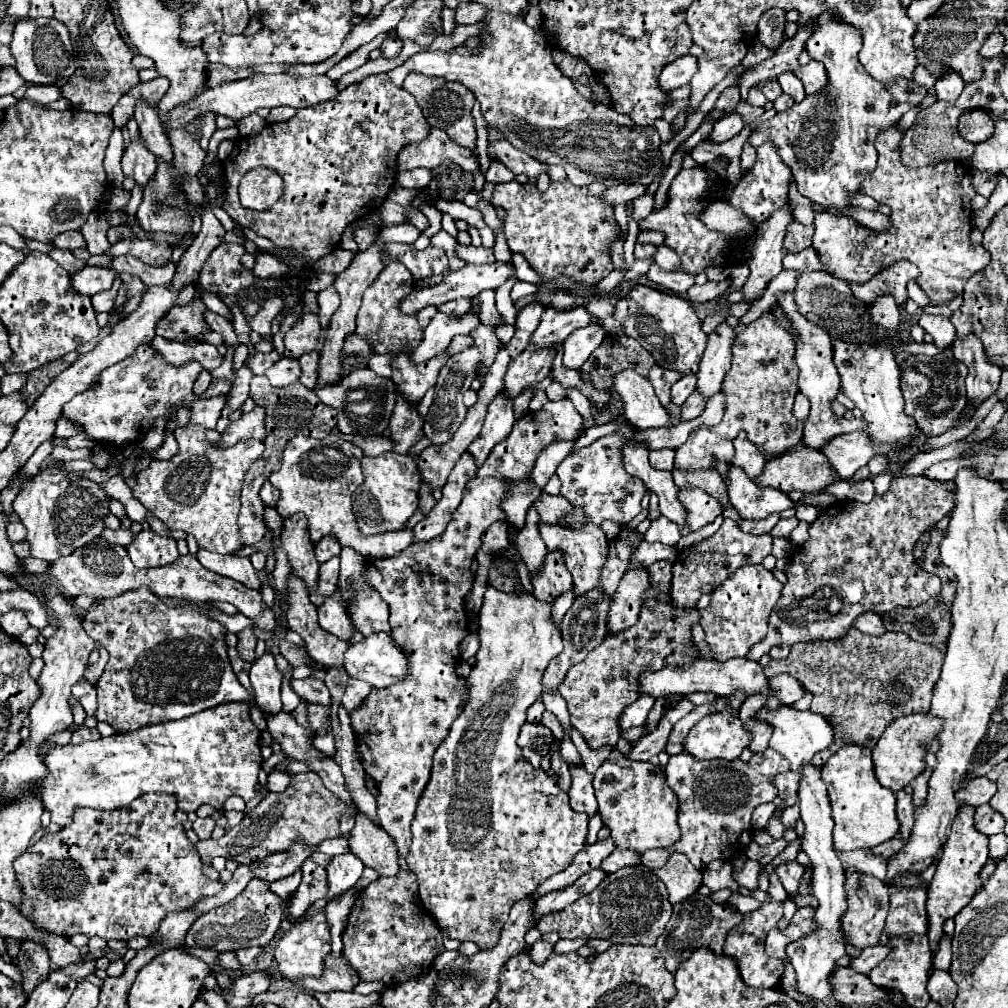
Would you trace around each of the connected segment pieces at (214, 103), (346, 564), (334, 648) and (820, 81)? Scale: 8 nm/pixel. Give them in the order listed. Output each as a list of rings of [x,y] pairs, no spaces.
[[[252,75],[248,79],[240,79],[240,81],[230,81],[218,87],[209,88],[208,91],[202,91],[202,95],[198,95],[198,99],[176,107],[170,117],[168,117],[168,127],[182,127],[186,123],[190,123],[196,115],[204,115],[208,111],[226,115],[230,119],[234,119],[236,123],[246,117],[252,115],[256,109],[260,107],[280,107],[280,105],[290,105],[294,109],[302,109],[302,107],[312,107],[324,101],[334,99],[340,93],[338,89],[338,81],[330,79],[328,75],[312,75],[310,79],[294,79],[292,75]]]
[[[344,547],[340,553],[340,589],[344,599],[348,597],[348,611],[356,629],[368,635],[368,629],[378,633],[390,633],[388,605],[376,591],[370,591],[366,579],[362,579],[366,559],[352,547]]]
[[[290,577],[288,581],[288,603],[288,627],[304,639],[310,657],[324,667],[342,669],[342,655],[346,653],[350,643],[338,639],[318,625],[318,613],[310,603],[306,585],[296,577]]]
[[[810,61],[808,65],[800,65],[794,75],[804,83],[804,89],[808,95],[822,91],[822,87],[828,83],[826,69],[822,67],[820,61]]]

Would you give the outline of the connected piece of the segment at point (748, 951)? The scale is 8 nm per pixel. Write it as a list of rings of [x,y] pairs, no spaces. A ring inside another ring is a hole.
[[[776,873],[770,875],[770,889],[768,893],[772,895],[772,901],[774,903],[764,903],[760,909],[744,915],[742,923],[736,925],[734,929],[730,929],[728,937],[726,937],[726,945],[724,945],[724,955],[732,955],[736,957],[738,961],[738,967],[740,967],[740,975],[744,979],[746,985],[750,987],[776,987],[780,977],[782,977],[782,971],[784,971],[784,963],[780,959],[770,959],[766,953],[764,953],[764,941],[766,941],[766,935],[772,927],[776,927],[776,923],[782,919],[782,901],[788,897],[786,889],[782,887],[780,879],[776,877]]]

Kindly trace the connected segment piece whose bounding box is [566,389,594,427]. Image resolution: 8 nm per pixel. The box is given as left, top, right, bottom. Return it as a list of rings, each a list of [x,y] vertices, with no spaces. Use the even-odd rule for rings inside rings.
[[[570,389],[568,393],[566,393],[566,397],[574,403],[574,407],[578,409],[578,413],[584,417],[584,427],[592,427],[594,423],[590,421],[590,401],[580,393],[580,391],[574,391],[574,389]]]

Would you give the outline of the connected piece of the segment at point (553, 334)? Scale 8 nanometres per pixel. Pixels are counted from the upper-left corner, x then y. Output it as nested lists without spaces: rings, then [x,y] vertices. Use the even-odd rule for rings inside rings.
[[[574,307],[570,311],[550,311],[546,309],[542,313],[542,321],[538,325],[538,329],[534,331],[532,339],[536,345],[550,345],[550,343],[562,343],[572,331],[586,327],[586,325],[600,325],[600,319],[590,315],[586,307]]]

